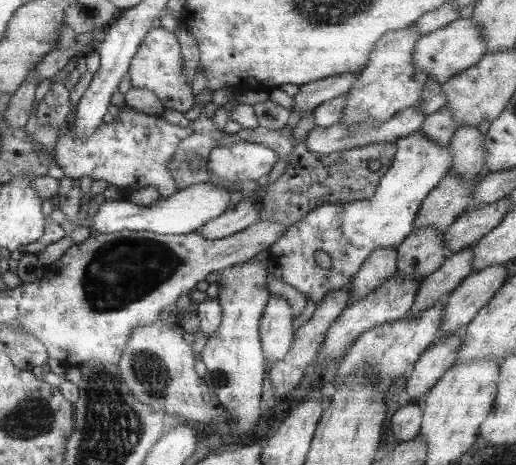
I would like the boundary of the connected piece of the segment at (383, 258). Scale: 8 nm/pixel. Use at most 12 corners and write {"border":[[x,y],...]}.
{"border":[[396,248],[374,250],[350,283],[349,303],[397,273]]}

